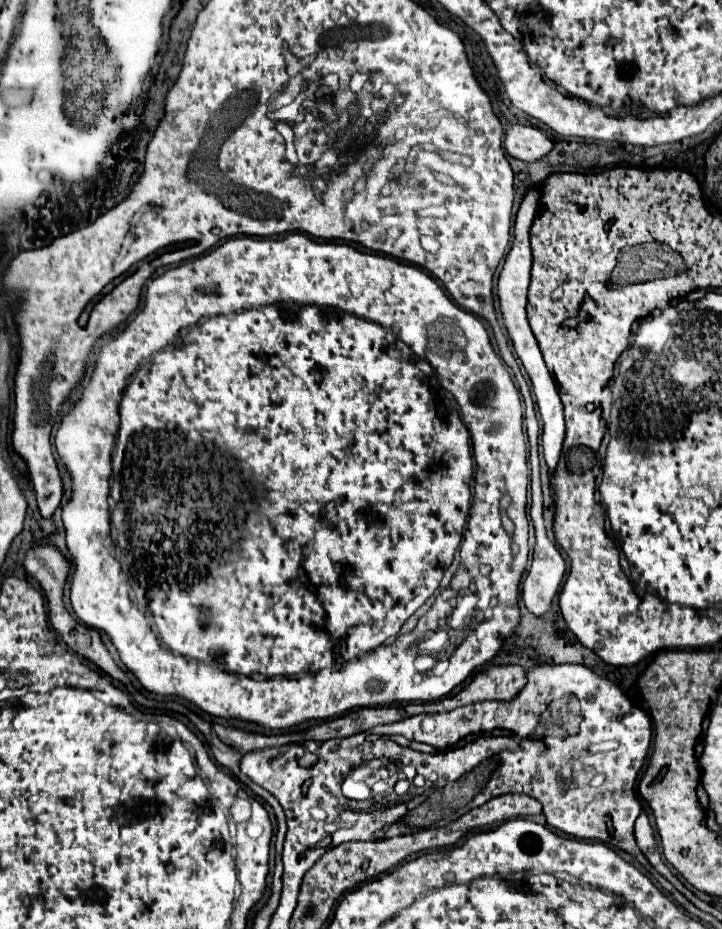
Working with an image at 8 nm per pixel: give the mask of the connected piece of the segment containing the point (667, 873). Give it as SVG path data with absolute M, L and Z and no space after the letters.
M642 812L642 814L638 816L634 830L636 830L636 832L634 832L634 834L636 834L636 842L638 842L640 850L642 850L642 854L648 858L648 862L650 862L668 882L672 882L674 888L678 888L678 890L686 888L686 886L674 876L674 872L664 864L664 860L662 860L662 856L660 856L660 850L658 850L658 844L656 844L656 836L654 836L650 818L648 818L646 812Z

